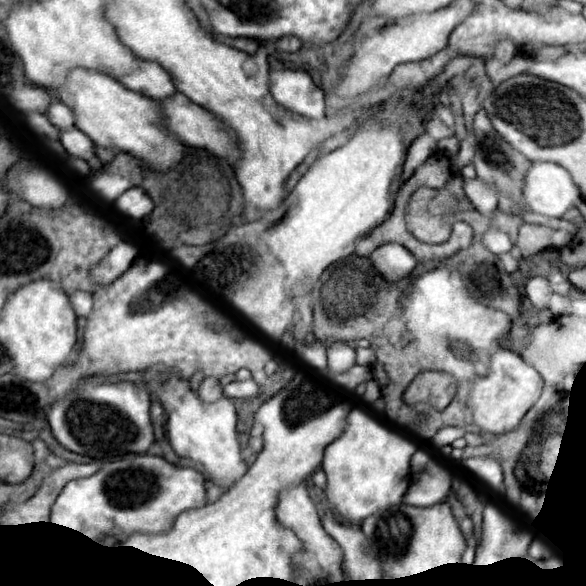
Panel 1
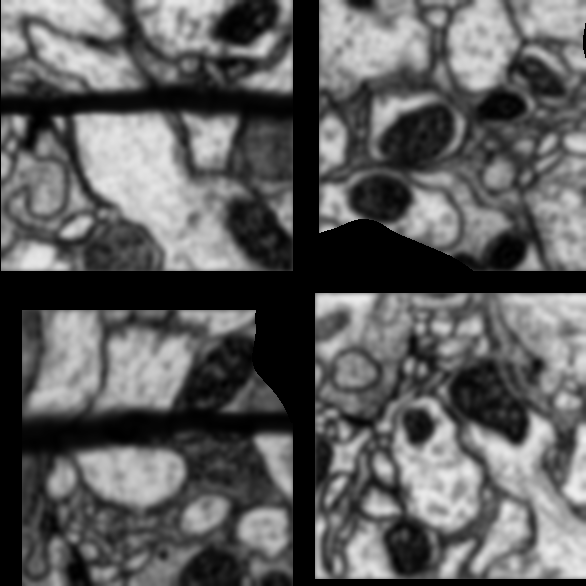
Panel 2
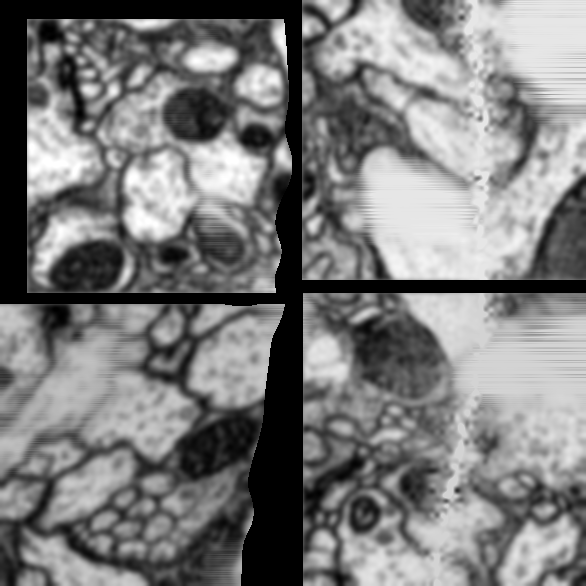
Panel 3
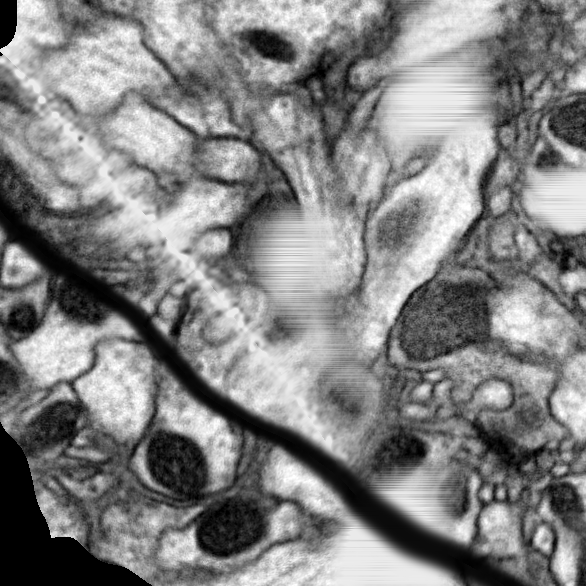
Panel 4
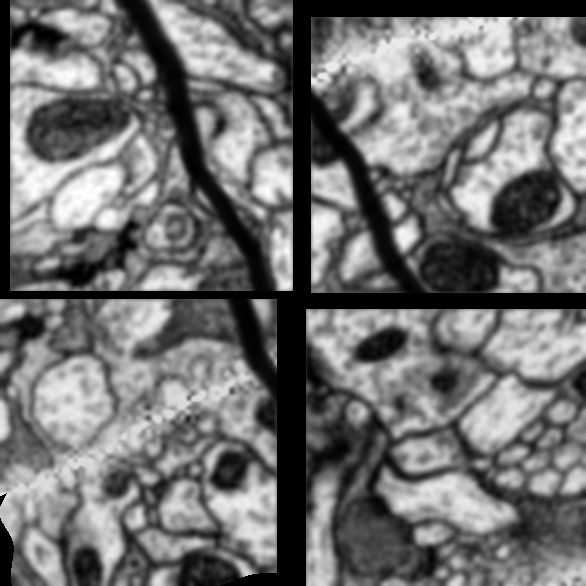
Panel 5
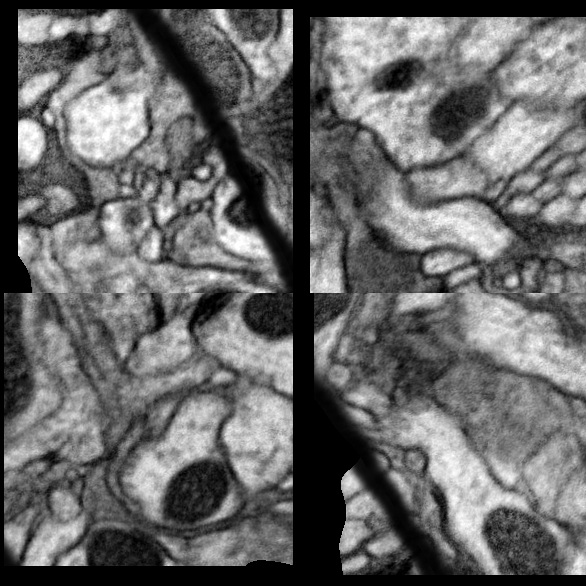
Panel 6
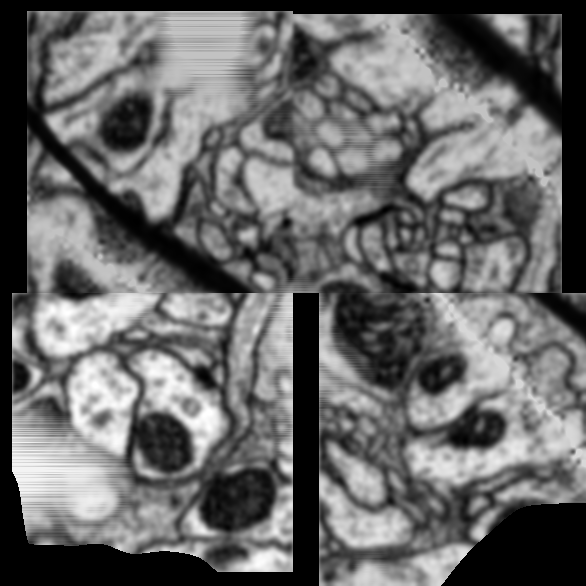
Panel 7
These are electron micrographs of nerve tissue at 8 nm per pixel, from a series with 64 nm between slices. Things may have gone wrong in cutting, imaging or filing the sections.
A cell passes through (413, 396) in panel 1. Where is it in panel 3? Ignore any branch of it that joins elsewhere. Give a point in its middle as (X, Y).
(308, 447)

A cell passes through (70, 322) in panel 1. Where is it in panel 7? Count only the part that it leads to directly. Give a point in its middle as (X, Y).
(100, 395)

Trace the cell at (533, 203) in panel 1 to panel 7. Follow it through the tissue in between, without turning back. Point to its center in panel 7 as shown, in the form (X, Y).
(276, 188)

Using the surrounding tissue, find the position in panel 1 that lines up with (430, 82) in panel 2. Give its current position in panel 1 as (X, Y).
(88, 372)

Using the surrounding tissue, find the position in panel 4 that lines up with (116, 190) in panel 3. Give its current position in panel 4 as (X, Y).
(162, 379)

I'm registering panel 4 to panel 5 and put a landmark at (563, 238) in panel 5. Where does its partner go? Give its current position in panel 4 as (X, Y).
(141, 499)

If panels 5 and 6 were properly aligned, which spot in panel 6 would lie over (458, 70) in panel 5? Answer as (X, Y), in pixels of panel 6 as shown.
(130, 360)

